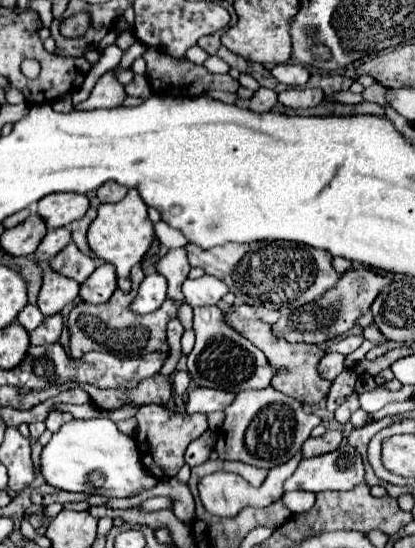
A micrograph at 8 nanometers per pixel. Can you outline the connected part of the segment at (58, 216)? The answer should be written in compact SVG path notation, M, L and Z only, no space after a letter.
M49 194L49 198L41 198L37 214L45 220L47 228L61 228L71 224L73 220L79 220L89 210L89 198L85 194Z

